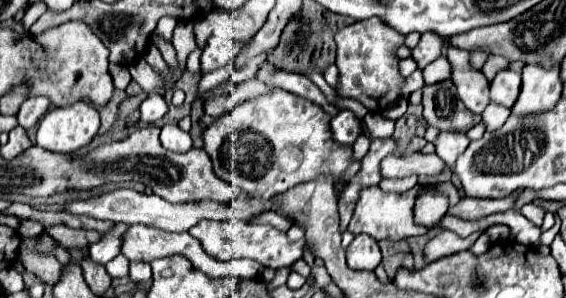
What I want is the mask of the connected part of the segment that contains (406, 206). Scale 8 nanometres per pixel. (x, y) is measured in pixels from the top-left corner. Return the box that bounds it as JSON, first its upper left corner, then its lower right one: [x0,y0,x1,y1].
[348,181,460,241]

